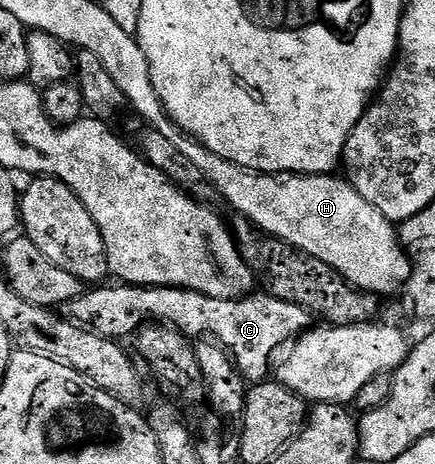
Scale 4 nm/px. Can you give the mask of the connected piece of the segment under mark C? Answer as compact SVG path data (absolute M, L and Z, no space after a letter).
M117 283L116 288L104 288L105 286L96 286L91 290L86 290L78 298L74 298L66 306L66 316L67 319L71 320L74 324L79 324L82 328L89 328L94 334L99 336L104 336L108 340L115 340L117 342L123 341L123 336L131 337L133 333L137 331L141 326L149 323L155 322L158 324L167 324L171 327L176 328L179 332L184 333L185 336L189 338L197 338L196 336L204 336L209 332L211 339L215 343L219 344L225 352L228 353L232 358L233 364L236 365L236 371L244 377L245 381L248 382L264 382L269 379L270 369L273 367L274 359L272 360L272 355L275 354L276 348L283 349L285 346L291 345L295 341L297 336L301 336L303 332L308 331L309 328L313 327L314 317L311 312L307 312L302 306L294 306L290 302L282 302L278 298L274 298L271 294L263 294L264 296L256 296L257 294L248 294L243 298L238 300L223 300L222 298L210 298L206 294L201 292L195 292L189 288L146 288L138 284L121 284Z

